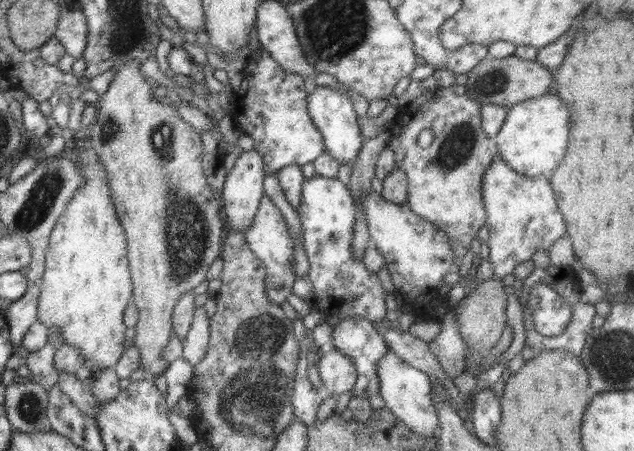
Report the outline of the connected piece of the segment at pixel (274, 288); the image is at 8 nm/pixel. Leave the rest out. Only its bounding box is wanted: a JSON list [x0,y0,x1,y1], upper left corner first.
[244,195,295,305]

